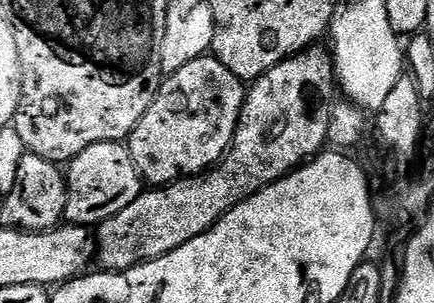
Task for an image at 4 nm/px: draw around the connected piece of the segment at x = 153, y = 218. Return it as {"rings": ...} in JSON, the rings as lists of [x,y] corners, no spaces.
{"rings":[[[316,45],[299,52],[293,58],[278,63],[273,69],[269,69],[269,73],[265,73],[250,84],[247,99],[243,103],[243,116],[239,119],[239,131],[222,163],[201,175],[179,179],[167,187],[144,189],[137,197],[137,201],[133,201],[133,205],[127,205],[125,209],[121,209],[121,213],[98,224],[97,263],[98,259],[100,263],[98,266],[105,271],[128,271],[137,265],[173,253],[173,249],[211,230],[237,205],[241,205],[249,197],[253,197],[258,191],[273,185],[279,179],[284,179],[292,171],[296,171],[305,163],[310,163],[320,154],[328,146],[327,139],[329,140],[331,135],[333,122],[331,102],[335,99],[335,91],[337,95],[337,76],[332,52],[322,51],[321,48],[322,46]]]}

